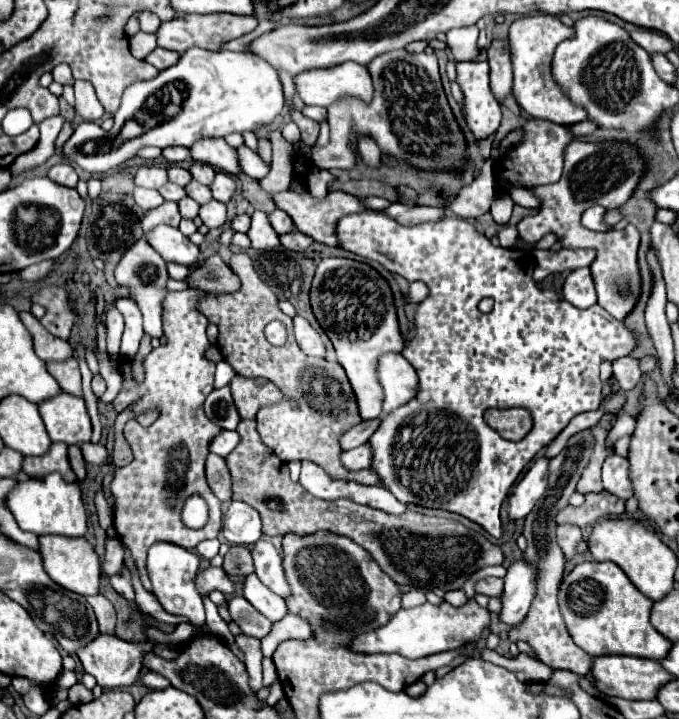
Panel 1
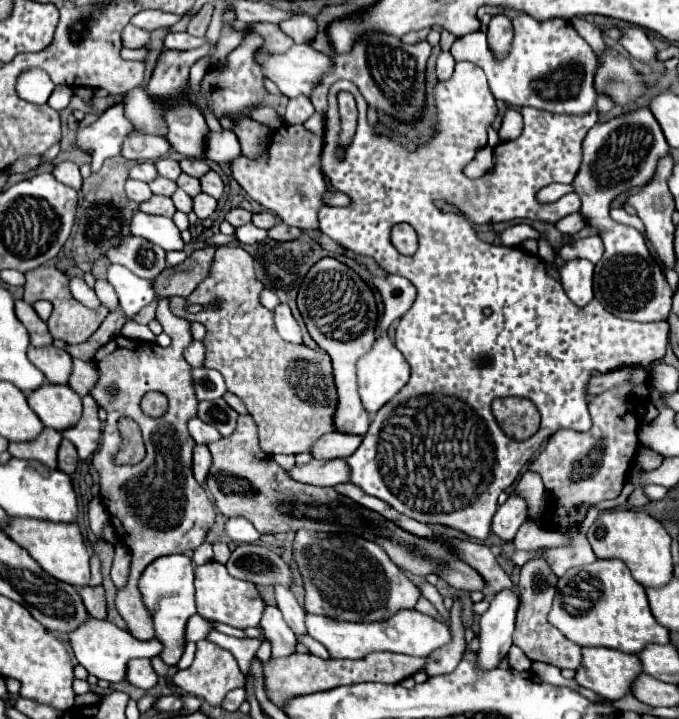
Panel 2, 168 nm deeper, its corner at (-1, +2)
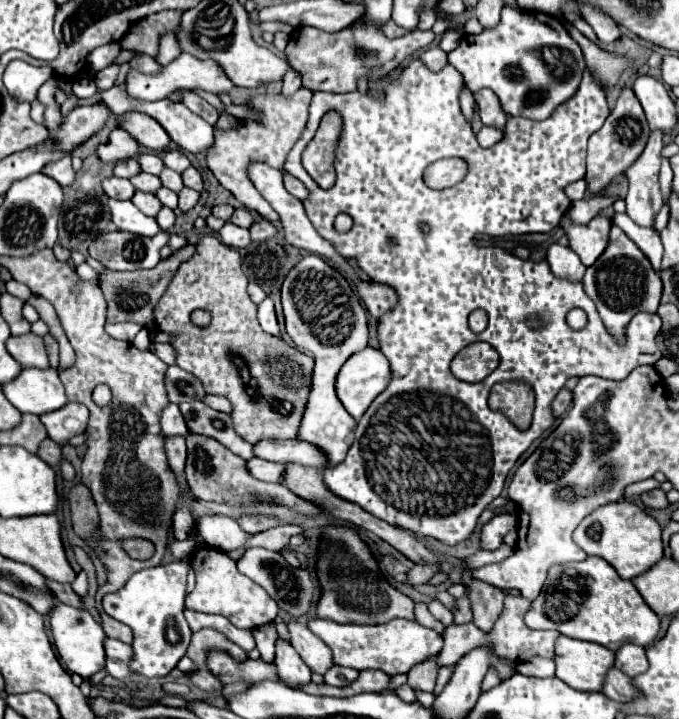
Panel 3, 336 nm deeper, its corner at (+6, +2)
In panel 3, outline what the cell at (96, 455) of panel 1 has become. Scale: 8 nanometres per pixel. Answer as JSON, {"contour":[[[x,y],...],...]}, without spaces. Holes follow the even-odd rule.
{"contour":[[[66,404],[60,410],[54,412],[46,412],[40,416],[48,436],[58,442],[64,444],[68,438],[82,434],[88,422],[88,410],[82,404]]]}

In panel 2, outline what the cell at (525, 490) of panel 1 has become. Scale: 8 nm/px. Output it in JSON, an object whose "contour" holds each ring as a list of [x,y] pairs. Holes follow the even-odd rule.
{"contour":[[[511,492],[507,502],[499,506],[493,516],[493,532],[503,540],[513,540],[519,526],[527,520],[527,500],[517,492]]]}

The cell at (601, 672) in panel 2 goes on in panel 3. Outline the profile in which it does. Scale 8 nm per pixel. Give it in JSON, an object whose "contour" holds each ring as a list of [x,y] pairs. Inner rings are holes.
{"contour":[[[556,638],[556,676],[574,690],[600,692],[606,670],[614,666],[614,652],[594,642]]]}

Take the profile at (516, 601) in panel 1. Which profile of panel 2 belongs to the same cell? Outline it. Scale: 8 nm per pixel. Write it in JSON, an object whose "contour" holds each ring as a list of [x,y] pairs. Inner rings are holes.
{"contour":[[[519,586],[505,588],[491,598],[491,606],[481,616],[481,624],[479,624],[481,648],[477,654],[481,660],[481,668],[485,670],[495,668],[499,660],[509,652],[519,602],[521,602]]]}

